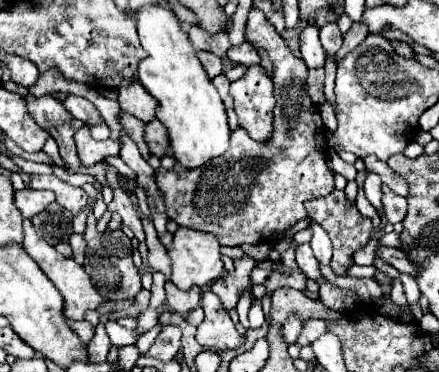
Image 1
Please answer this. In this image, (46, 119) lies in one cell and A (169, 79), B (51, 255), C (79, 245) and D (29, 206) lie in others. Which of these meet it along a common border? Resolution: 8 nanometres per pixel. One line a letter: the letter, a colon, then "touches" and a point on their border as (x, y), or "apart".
A: apart
B: apart
C: apart
D: apart

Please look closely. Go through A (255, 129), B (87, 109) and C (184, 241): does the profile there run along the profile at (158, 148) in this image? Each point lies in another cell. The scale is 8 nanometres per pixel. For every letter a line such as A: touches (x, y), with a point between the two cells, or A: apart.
A: apart
B: apart
C: apart

